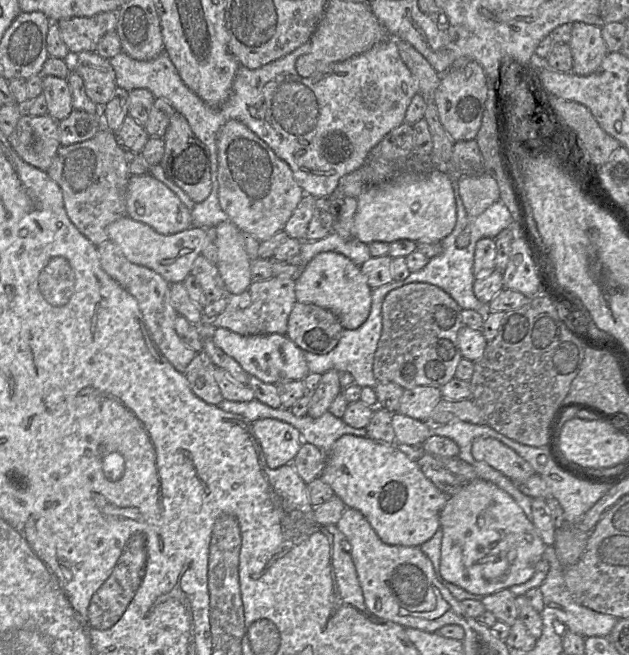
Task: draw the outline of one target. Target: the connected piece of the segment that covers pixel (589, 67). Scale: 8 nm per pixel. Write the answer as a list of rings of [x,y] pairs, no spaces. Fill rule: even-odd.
[[[584,22],[572,23],[568,45],[572,53],[572,72],[579,76],[595,72],[609,53],[601,28]]]

